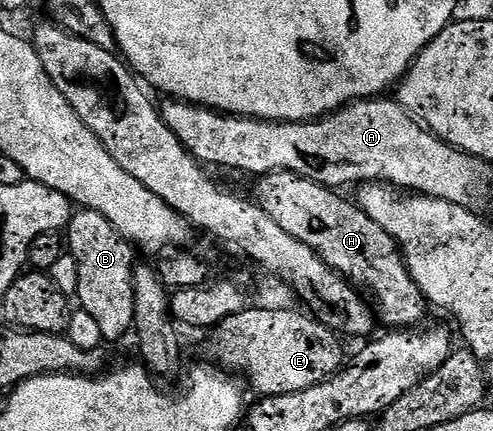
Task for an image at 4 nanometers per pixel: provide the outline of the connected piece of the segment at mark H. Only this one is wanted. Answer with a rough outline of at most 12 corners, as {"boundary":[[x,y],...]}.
{"boundary":[[291,172],[256,203],[328,267],[374,295],[387,329],[428,301],[394,236],[353,199]]}

